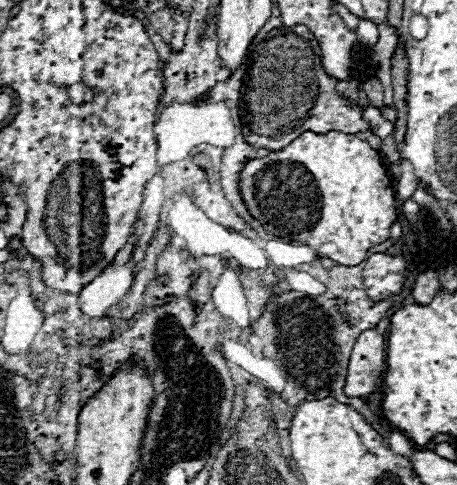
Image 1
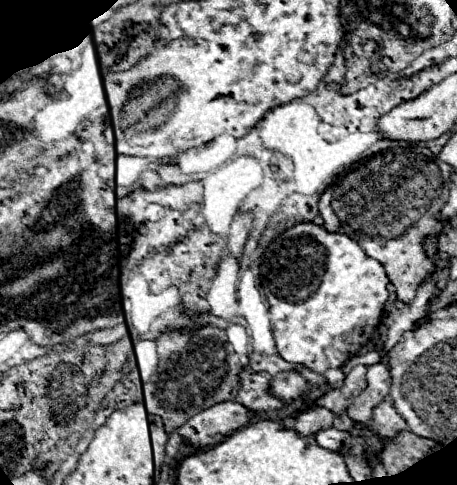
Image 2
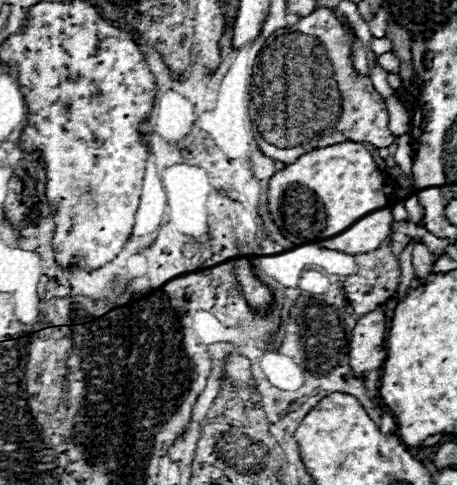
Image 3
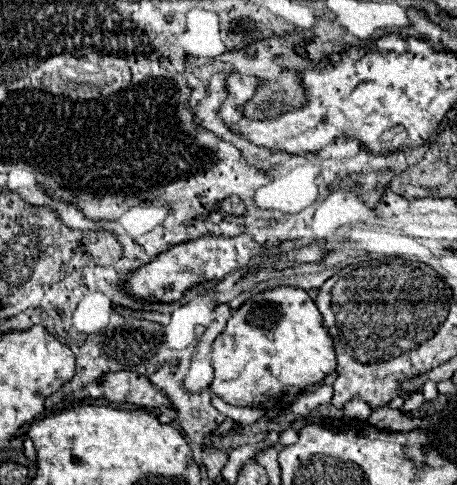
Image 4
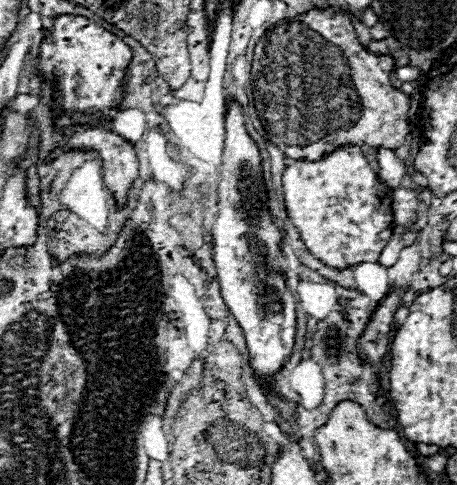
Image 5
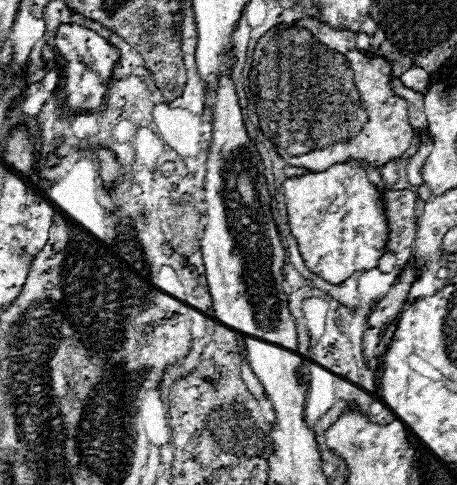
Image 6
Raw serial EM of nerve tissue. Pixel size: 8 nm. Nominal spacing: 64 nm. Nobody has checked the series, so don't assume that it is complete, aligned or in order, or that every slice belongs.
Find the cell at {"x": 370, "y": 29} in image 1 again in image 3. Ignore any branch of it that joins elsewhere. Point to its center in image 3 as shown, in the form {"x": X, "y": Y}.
{"x": 379, "y": 46}

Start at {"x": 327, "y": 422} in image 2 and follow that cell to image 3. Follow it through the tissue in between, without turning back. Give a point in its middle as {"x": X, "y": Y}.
{"x": 423, "y": 258}

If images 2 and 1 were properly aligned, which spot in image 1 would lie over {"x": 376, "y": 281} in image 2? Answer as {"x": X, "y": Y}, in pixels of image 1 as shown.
{"x": 349, "y": 144}

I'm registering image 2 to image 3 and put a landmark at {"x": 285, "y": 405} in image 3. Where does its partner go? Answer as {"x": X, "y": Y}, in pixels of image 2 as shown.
{"x": 135, "y": 391}

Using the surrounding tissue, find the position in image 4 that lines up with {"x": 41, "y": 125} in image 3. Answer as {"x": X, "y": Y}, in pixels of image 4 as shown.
{"x": 346, "y": 50}

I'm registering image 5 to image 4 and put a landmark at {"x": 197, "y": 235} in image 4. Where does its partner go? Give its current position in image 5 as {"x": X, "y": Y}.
{"x": 220, "y": 274}

